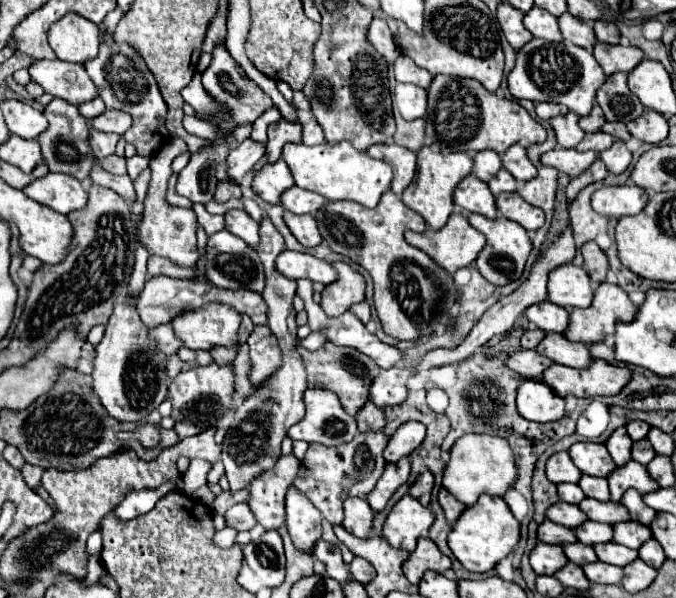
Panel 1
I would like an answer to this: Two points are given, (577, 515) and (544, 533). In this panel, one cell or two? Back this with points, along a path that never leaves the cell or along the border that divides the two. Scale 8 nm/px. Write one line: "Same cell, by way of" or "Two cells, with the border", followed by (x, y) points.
Two cells, with the border (547, 519), (550, 519), (552, 522), (555, 522), (556, 524), (566, 526), (566, 528), (571, 528), (572, 530), (574, 530)

